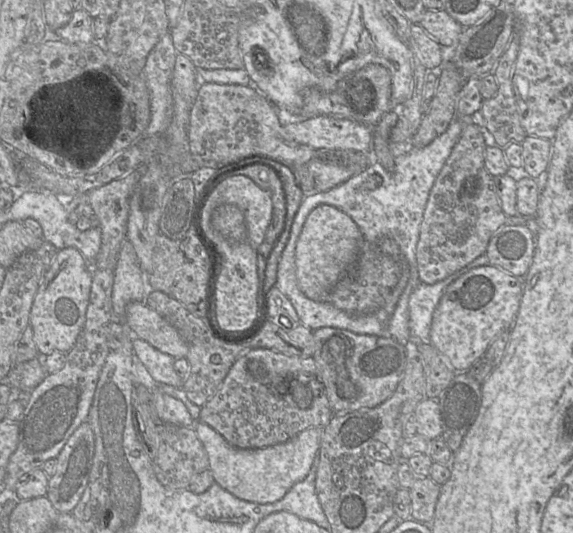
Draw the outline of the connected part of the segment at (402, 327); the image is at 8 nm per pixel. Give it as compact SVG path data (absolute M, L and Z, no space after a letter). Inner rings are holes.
M410 267L409 281L388 323L388 330L391 338L400 344L406 344L411 340L409 329L409 298L419 283L420 280L417 267Z

